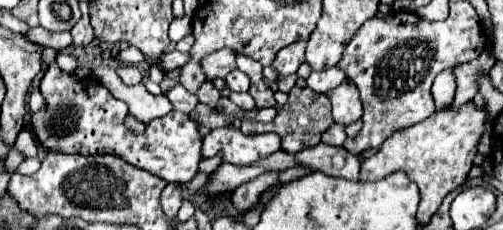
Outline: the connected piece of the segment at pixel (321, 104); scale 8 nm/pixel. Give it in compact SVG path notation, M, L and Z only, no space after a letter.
M251 85L249 93L257 101L257 105L273 105L273 107L277 107L277 117L271 123L243 121L241 123L241 131L245 135L249 135L249 133L269 133L269 131L281 133L281 137L283 137L283 151L287 151L287 153L297 153L301 149L309 149L309 147L319 145L321 143L321 133L325 133L325 129L329 129L335 123L333 117L331 117L331 101L327 99L327 95L315 93L313 95L313 103L311 103L311 89L309 87L297 87L295 85L289 91L289 101L285 105L267 103L271 91L267 91L265 97L263 97L263 85Z

